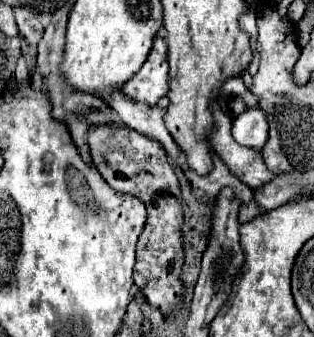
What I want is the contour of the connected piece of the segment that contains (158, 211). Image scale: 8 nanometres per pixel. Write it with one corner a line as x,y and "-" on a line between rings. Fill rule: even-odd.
103,125
89,129
89,147
93,165
103,179
121,193
133,193
147,205
147,225
137,241
137,261
133,267
133,281
145,293
147,301
163,315
173,315
181,305
181,267
183,267
183,241
181,241
181,189
175,171
167,163
167,153
153,141
131,131
127,125

